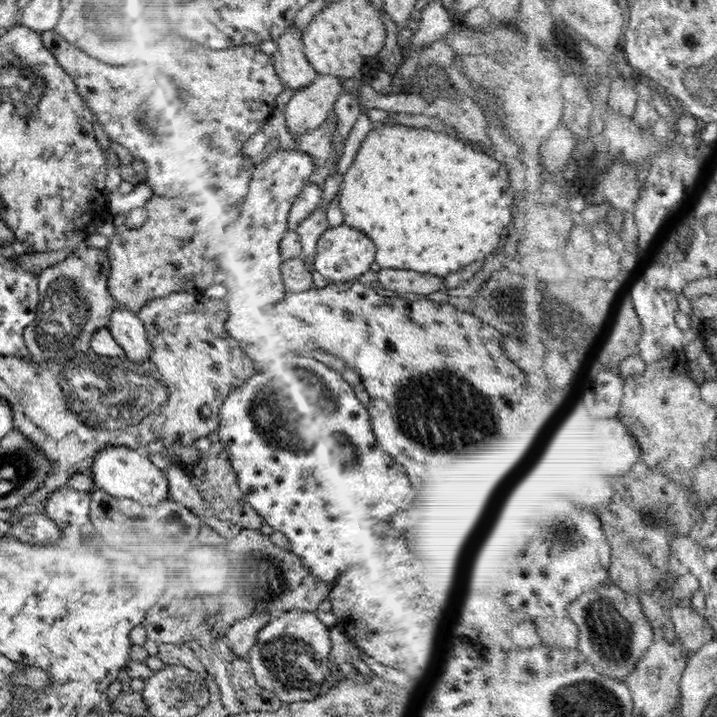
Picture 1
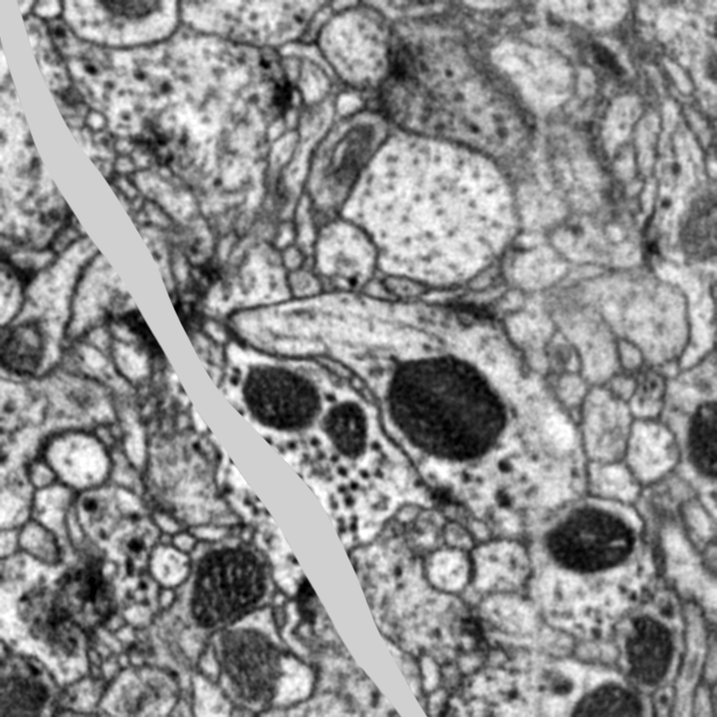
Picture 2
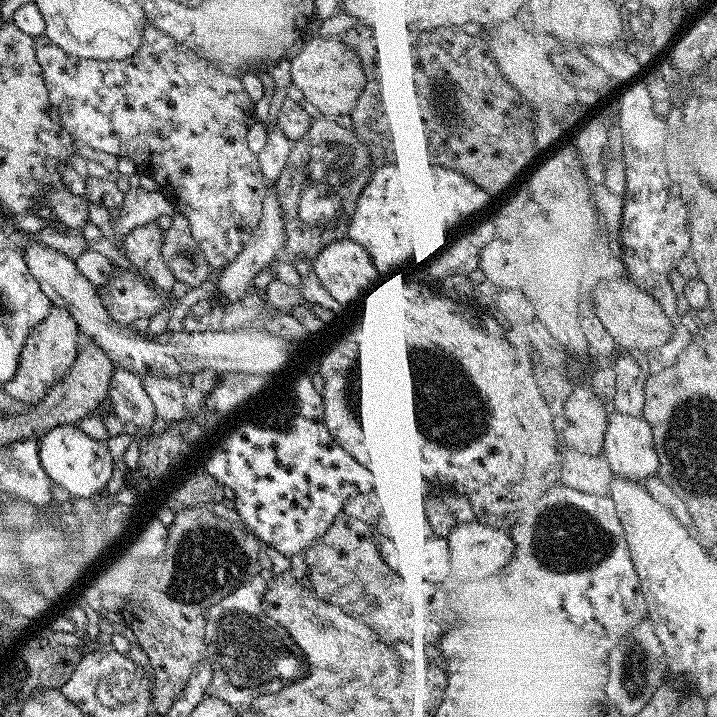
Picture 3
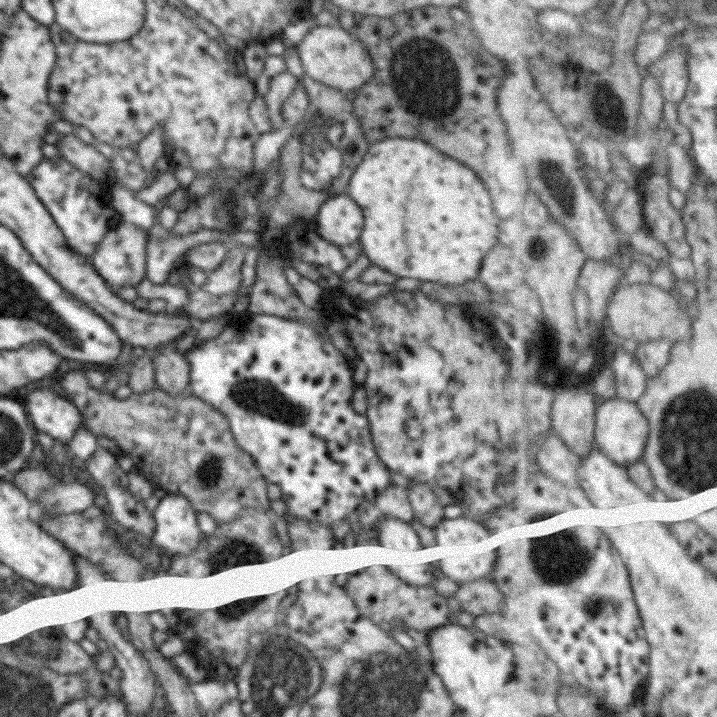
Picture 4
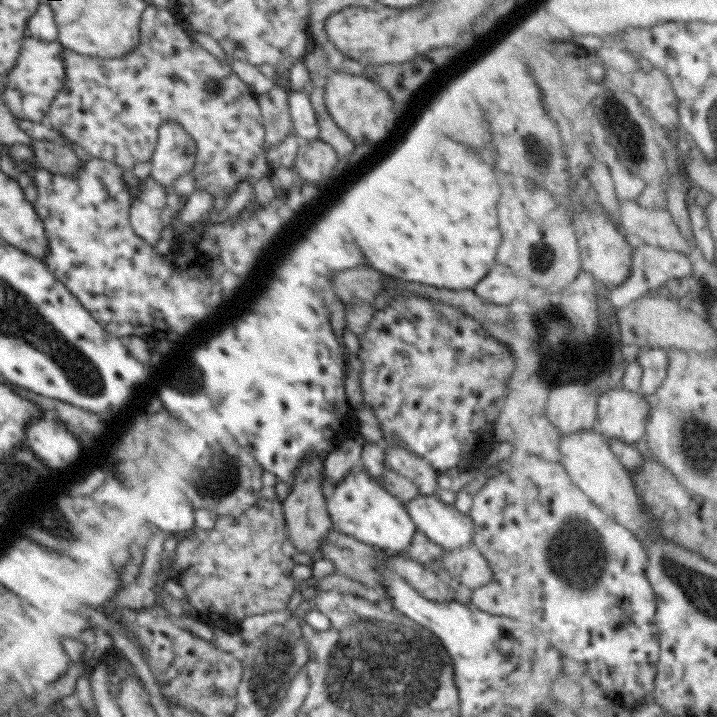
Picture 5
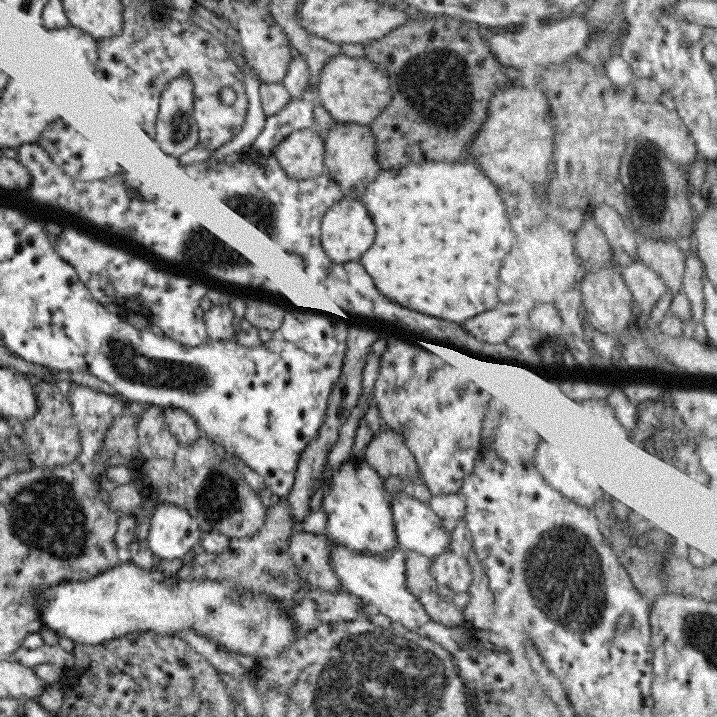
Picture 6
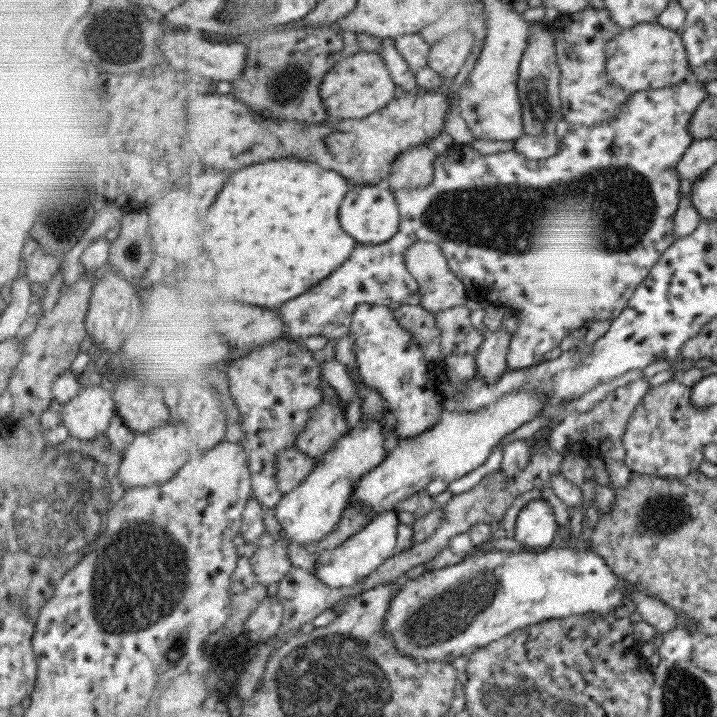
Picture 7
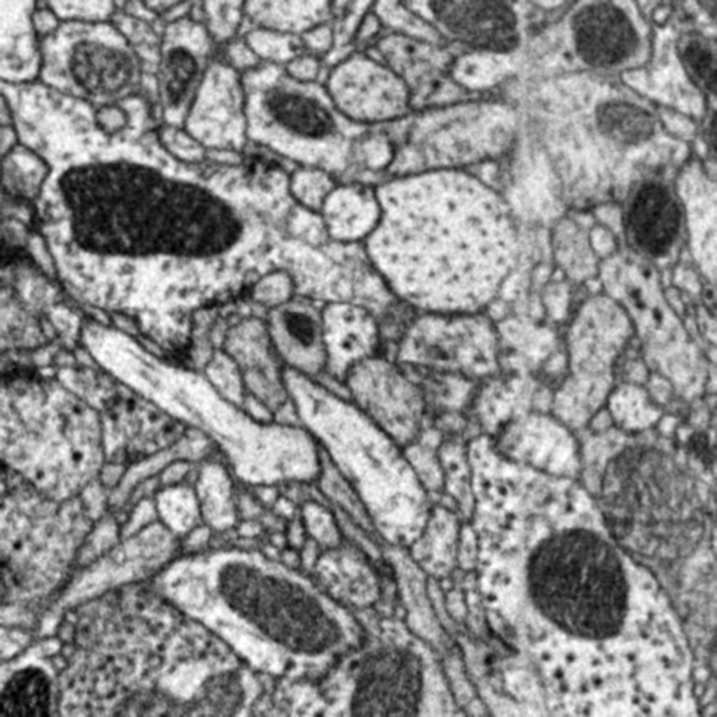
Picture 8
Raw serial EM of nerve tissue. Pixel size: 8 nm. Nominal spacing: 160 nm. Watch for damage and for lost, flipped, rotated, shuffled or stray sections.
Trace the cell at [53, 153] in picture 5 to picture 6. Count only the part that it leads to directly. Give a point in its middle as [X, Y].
[7, 174]

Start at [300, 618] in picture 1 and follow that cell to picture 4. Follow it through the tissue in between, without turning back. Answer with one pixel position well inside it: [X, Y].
[278, 675]

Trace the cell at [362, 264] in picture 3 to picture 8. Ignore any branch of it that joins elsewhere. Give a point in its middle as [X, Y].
[349, 211]

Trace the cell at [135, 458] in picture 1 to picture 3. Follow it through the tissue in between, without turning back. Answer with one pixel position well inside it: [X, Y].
[81, 466]

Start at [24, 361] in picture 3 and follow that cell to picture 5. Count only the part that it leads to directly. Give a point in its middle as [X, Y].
[0, 427]

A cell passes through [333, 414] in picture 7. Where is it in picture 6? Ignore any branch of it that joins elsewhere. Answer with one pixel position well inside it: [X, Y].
[388, 454]

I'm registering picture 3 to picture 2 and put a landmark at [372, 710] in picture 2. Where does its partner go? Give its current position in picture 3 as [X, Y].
[378, 699]

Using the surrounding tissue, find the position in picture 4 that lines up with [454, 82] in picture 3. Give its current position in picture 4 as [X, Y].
[432, 61]

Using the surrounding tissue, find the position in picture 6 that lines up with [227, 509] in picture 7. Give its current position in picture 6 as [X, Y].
[482, 511]

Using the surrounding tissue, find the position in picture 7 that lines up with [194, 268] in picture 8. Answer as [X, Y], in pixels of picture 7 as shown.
[522, 268]

